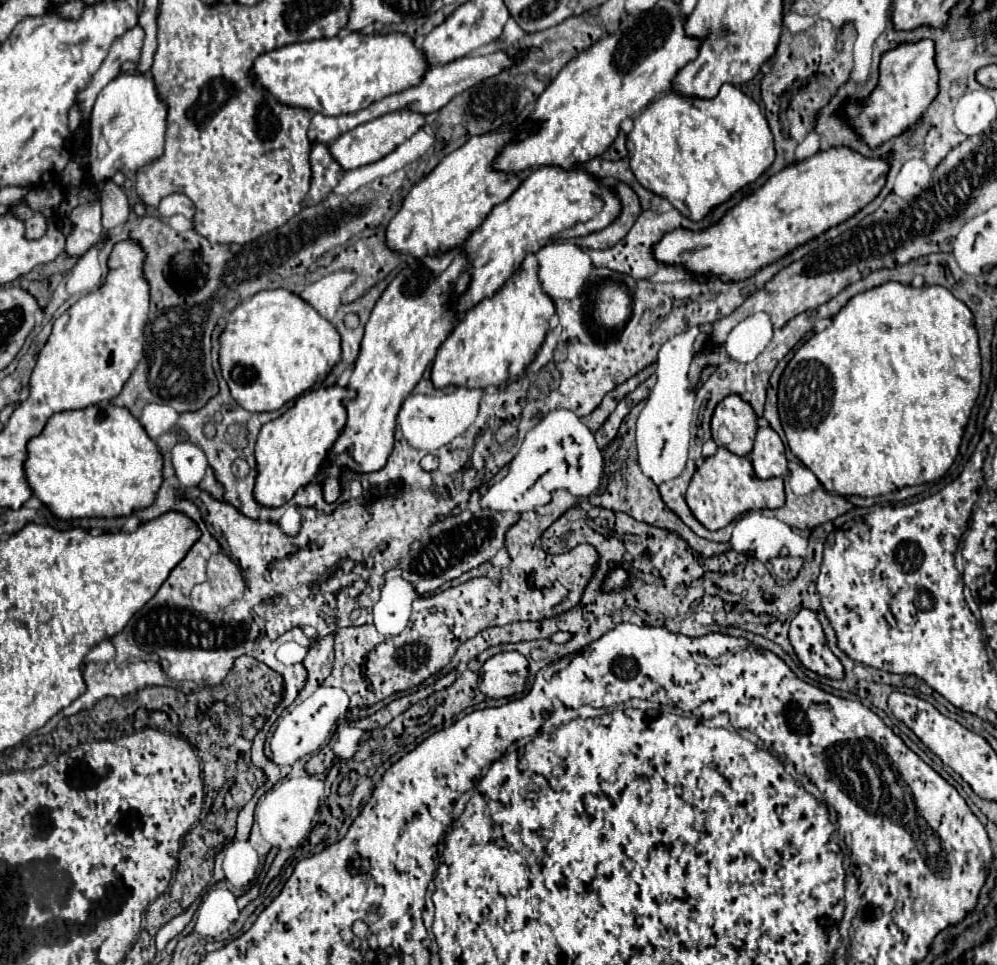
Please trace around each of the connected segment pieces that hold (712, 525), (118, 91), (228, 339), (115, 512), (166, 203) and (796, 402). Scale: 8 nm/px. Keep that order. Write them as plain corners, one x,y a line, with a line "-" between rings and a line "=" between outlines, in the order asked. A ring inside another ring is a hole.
719,448
717,454
709,456
691,478
691,484
687,488
687,504
693,516
707,530
719,530
725,528
743,512
761,508
781,508
785,504
783,478
761,480
755,476
753,466
747,458
735,456
727,448
=
119,74
99,94
89,116
91,178
105,182
115,172
135,172
151,164
163,152
167,104
161,100
155,80
145,74
=
265,290
257,292
249,300
243,300
229,312
227,326
219,334
219,364
231,396
239,406
249,412
271,412
285,406
309,390
315,382
323,380
341,358
341,336
329,320
319,316
313,306
301,300
289,290
=
101,402
81,410
53,414
43,432
29,440
25,458
25,478
53,516
61,520
73,518
117,518
153,504
157,488
163,480
163,458
157,444
147,436
139,420
125,408
=
169,194
169,196
165,196
157,210
165,218
173,216
173,214
183,214
183,216
187,216
191,220
193,214
195,214
195,206
185,194
=
885,282
877,288
865,290
857,296
853,296
847,306
841,308
839,314
833,316
833,324
821,332
815,332
791,358
789,368
781,374
779,380
779,416
783,424
783,432
787,438
787,444
791,452
819,478
823,488
833,494
841,496
881,496
889,494
893,490
925,484
939,480
945,476
945,472
951,468
959,444
971,414
971,408
975,406
975,400
979,396
981,385
981,355
979,344
977,344
977,330
973,322
971,310
957,300
947,288
943,286
905,286
899,282

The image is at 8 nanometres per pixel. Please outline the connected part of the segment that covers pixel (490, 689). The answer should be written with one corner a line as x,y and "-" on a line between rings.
501,652
491,656
479,678
479,690
489,698
509,698
525,690
529,664
519,652

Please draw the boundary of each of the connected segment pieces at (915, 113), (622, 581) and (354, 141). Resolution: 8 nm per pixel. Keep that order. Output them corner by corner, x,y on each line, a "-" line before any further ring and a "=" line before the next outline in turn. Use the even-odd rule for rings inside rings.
919,40
915,44
899,44
897,48
883,52
879,62
879,84
865,100
847,100
841,108
843,120
853,124
861,142
869,148
877,148
883,142
909,130
921,116
925,108
933,102
939,92
939,68
935,64
935,42
=
615,566
615,568
611,568
609,578
607,578
605,584
603,584
603,590
605,590
605,592
611,592
611,590
623,588
623,586
627,586
627,584
629,584
629,574
627,574
621,566
=
411,110
391,112
391,114
385,114
385,116
371,120
367,124
357,126
353,132
339,136
327,148
329,148
329,154
333,156
333,160
337,160
337,164
343,170
353,170
353,168
361,168
361,166
367,166
367,164
381,160
383,156
393,152
399,144
403,144
407,138
411,138
423,124
425,124
423,114
417,114
417,112
411,112

